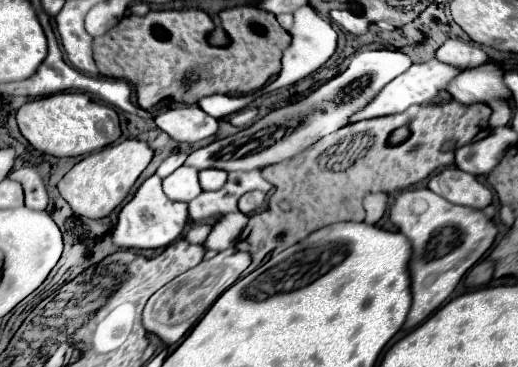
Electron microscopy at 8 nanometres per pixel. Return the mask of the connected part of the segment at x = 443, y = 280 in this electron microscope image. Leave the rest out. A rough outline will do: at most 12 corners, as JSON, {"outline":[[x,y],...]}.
{"outline":[[397,193],[413,303],[399,339],[445,303],[493,245],[481,211]]}

